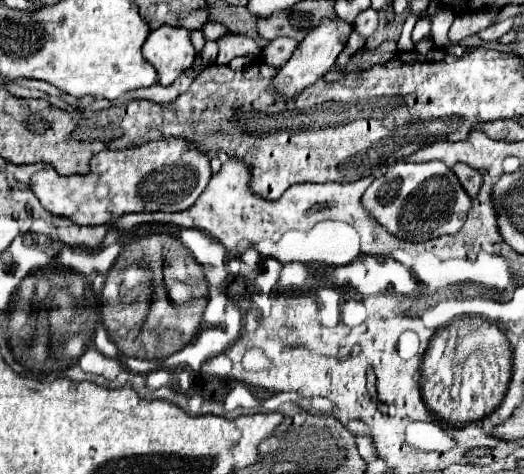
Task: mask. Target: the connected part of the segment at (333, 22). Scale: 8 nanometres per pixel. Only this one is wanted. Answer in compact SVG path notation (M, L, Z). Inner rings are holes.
M325 19L321 21L321 25L317 25L317 29L311 29L309 35L299 43L299 47L295 49L293 57L281 67L281 71L277 73L277 77L273 79L273 85L277 87L277 91L283 97L293 97L297 93L301 93L305 87L309 87L311 83L315 83L319 77L323 77L329 67L335 63L335 59L339 57L339 53L343 51L349 35L353 31L353 25L343 21L343 19Z

